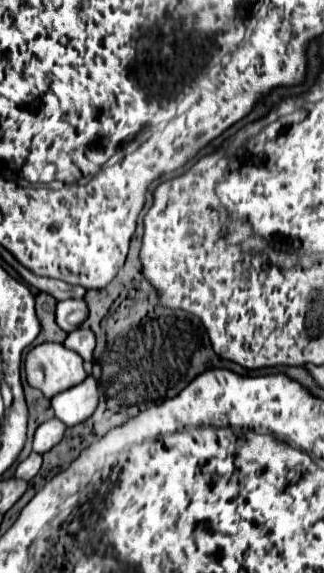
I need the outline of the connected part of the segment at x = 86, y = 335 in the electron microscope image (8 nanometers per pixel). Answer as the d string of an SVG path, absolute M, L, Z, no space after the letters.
M75 329L67 335L63 345L75 353L79 353L85 361L91 361L95 349L95 335L91 329Z

